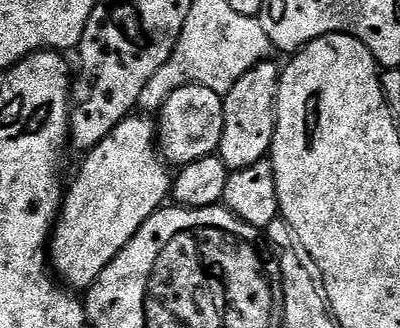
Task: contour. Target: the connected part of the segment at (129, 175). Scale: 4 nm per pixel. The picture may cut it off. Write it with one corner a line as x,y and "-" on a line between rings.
149,116
125,117
99,145
83,157
86,158
83,159
74,182
71,185
69,182
65,190
62,212
54,224
52,240
48,246
48,261
53,272
74,291
89,290
97,282
104,267
108,267
108,263
116,259
118,252
131,241
136,231
140,231
142,224
167,204
172,193
172,173
167,162
160,156
158,130

